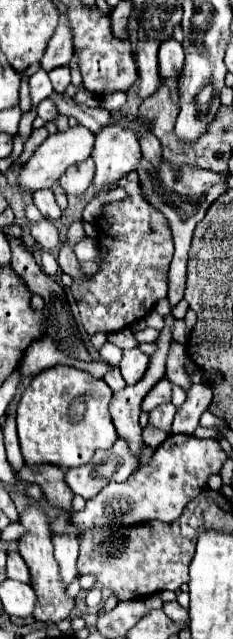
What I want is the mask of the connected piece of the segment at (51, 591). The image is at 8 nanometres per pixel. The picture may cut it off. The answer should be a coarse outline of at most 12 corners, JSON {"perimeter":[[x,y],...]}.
{"perimeter":[[38,501],[20,513],[18,539],[38,603],[34,619],[58,623],[74,609],[54,561]]}

